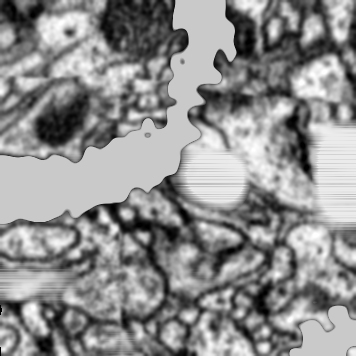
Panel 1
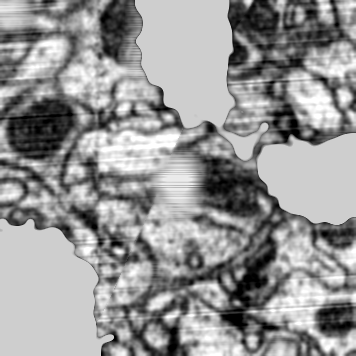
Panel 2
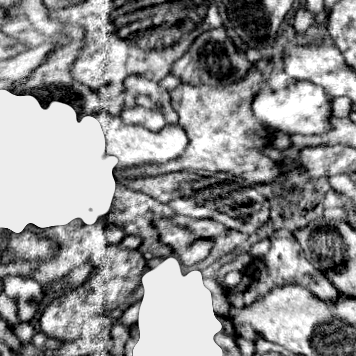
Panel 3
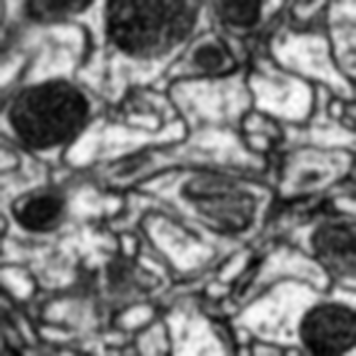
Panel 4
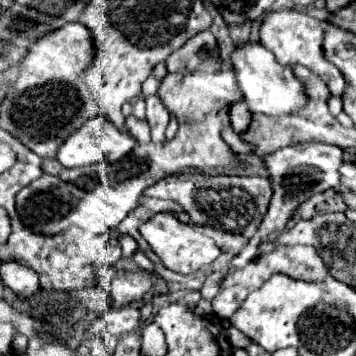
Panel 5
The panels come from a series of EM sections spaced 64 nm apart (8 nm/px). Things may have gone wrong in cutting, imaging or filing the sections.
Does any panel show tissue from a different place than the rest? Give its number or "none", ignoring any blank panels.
none

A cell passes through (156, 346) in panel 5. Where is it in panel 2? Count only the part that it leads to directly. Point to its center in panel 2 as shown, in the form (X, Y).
(169, 318)

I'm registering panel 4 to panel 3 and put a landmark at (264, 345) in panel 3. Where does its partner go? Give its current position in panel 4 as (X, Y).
(261, 346)

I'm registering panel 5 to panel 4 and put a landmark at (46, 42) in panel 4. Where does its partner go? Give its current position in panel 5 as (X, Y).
(44, 44)

